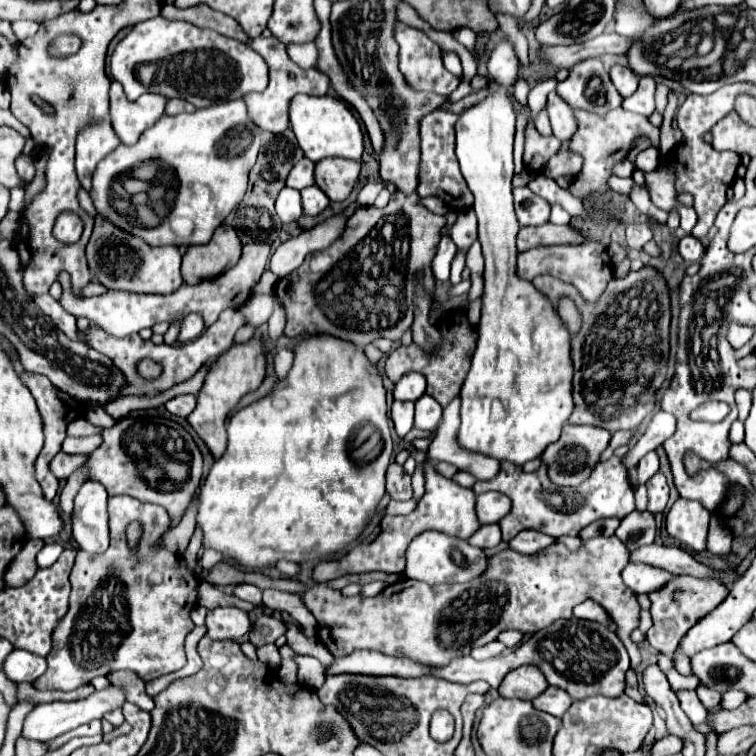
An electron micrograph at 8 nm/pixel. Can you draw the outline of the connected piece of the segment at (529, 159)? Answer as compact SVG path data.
M527 125L525 131L525 165L531 171L539 171L545 167L545 163L559 151L561 141L555 137L541 137L537 133L537 129L533 129L531 125Z

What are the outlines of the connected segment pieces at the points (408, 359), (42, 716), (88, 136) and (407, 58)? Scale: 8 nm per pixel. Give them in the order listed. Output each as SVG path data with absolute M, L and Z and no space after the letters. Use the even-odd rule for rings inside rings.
M451 309L447 311L439 323L437 323L437 329L441 333L441 343L437 349L433 351L423 351L417 343L411 343L409 347L397 347L395 351L389 353L387 361L385 361L385 375L397 383L399 377L407 371L419 371L425 375L427 379L427 395L431 395L433 399L439 401L441 407L447 407L457 395L459 395L459 389L463 385L463 379L469 371L469 365L471 365L471 357L473 357L473 351L475 351L475 345L477 345L477 325L473 325L467 317L467 311L463 309Z
M109 685L107 689L103 691L95 691L93 695L89 695L87 699L79 699L79 701L71 701L71 703L65 703L65 701L55 701L55 703L45 703L45 705L37 705L27 717L25 717L25 725L23 725L23 737L27 739L33 739L33 741L51 741L55 739L57 735L63 735L79 725L85 725L93 719L103 719L105 713L109 711L115 711L115 709L121 709L123 703L127 701L125 697L125 691L117 685Z
M109 121L91 125L77 135L75 167L77 167L81 187L85 191L91 191L91 177L97 163L103 161L103 157L107 157L107 153L111 153L117 145L119 139Z
M395 21L395 41L399 43L399 69L407 79L407 85L411 85L411 89L417 91L429 91L429 93L437 93L437 95L449 95L451 91L457 89L457 85L461 83L461 79L453 73L449 73L447 69L443 69L443 61L441 61L441 49L435 41L431 41L427 37L425 31L415 29L405 25L403 21Z

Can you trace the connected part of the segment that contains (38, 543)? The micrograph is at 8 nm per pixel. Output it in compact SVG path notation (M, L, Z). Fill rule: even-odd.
M29 539L19 557L15 557L15 561L11 561L3 581L5 581L5 589L9 587L19 587L19 585L25 585L37 571L37 565L35 565L35 555L41 551L45 543L41 539Z

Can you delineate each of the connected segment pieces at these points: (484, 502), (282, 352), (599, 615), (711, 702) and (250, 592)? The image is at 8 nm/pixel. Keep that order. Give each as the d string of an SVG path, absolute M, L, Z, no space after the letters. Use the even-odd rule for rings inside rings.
M487 491L477 497L477 517L481 525L499 523L511 509L511 499L499 491Z
M279 347L279 361L277 361L277 375L279 377L285 377L289 373L293 365L293 351L291 349L285 349L285 347Z
M583 601L583 603L579 603L573 609L573 615L579 617L579 619L591 619L591 621L599 621L599 623L607 621L605 609L599 603L595 603L595 601Z
M699 685L697 687L697 695L701 699L701 703L707 707L707 709L713 709L721 703L721 693L715 691L715 689L707 689L707 685Z
M241 583L235 587L233 595L237 595L239 599L243 601L249 601L253 605L261 605L261 589L257 589L255 585L249 585L249 583Z

